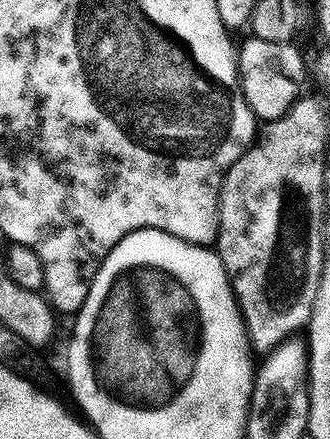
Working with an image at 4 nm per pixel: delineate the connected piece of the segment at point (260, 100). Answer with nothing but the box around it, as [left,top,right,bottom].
[238,35,306,122]

